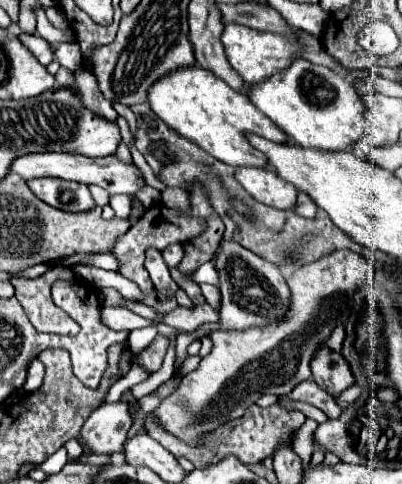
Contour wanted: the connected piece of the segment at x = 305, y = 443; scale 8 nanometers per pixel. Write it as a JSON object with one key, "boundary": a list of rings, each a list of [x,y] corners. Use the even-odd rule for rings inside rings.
{"boundary":[[[306,419],[306,421],[304,421],[304,425],[300,427],[298,435],[294,437],[292,447],[299,457],[302,457],[303,468],[310,466],[311,456],[316,449],[314,441],[312,441],[312,437],[314,437],[314,429],[316,429],[318,425],[319,424],[316,423],[316,421]]]}

